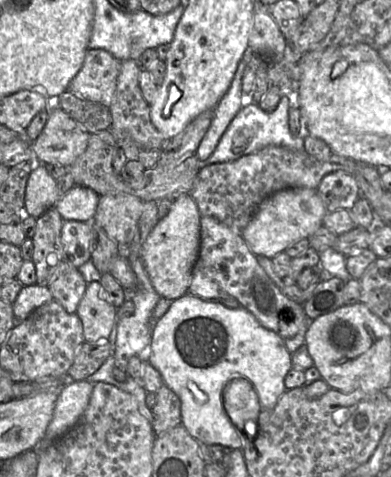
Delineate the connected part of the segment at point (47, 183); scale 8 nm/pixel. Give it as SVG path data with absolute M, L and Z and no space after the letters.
M36 163L26 184L23 214L38 218L58 201L57 181L45 166Z

